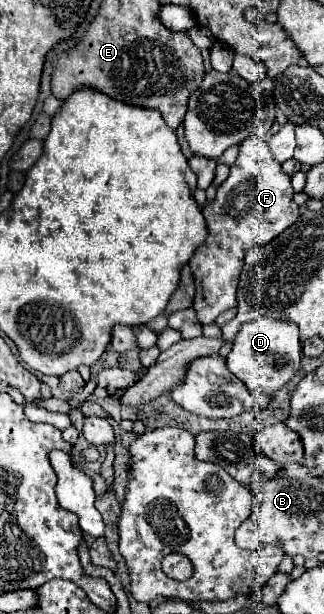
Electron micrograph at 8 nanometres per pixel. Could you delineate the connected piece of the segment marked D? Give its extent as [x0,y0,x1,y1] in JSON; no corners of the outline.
[226,318,302,394]

